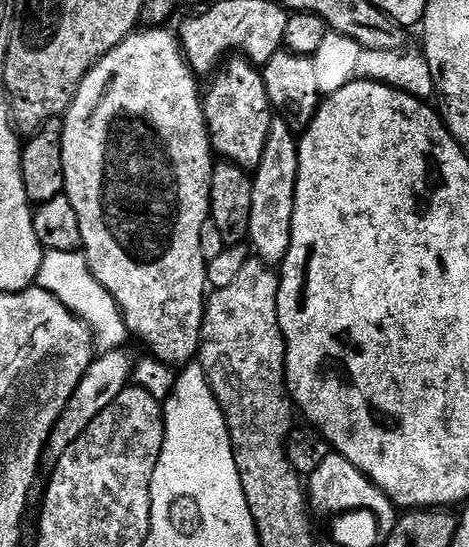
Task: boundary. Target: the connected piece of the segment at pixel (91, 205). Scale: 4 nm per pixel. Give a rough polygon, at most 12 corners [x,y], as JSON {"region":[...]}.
{"region":[[168,28],[62,118],[82,253],[165,366],[199,355],[214,151]]}

